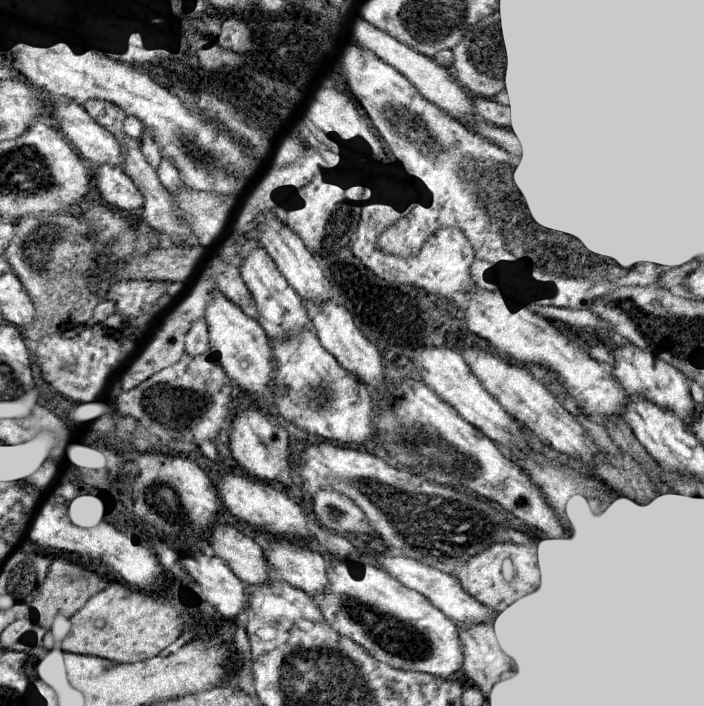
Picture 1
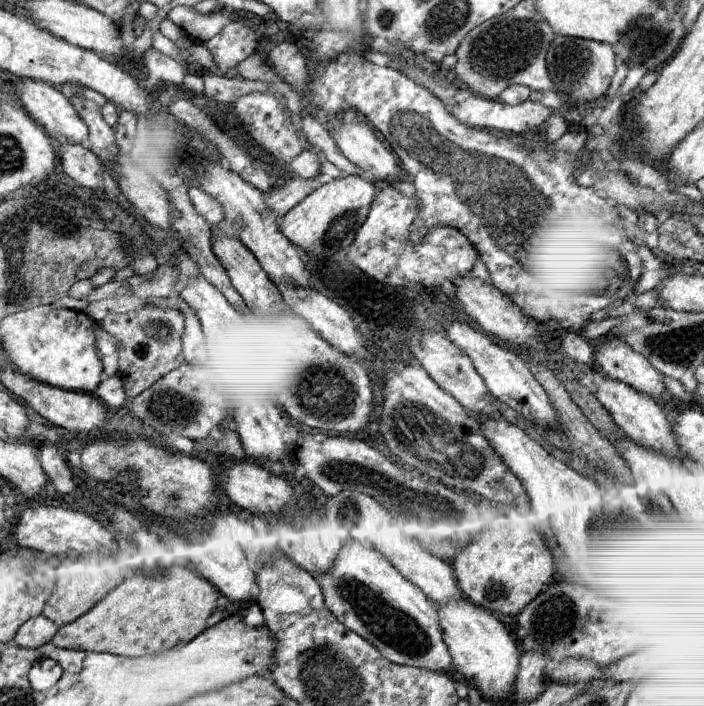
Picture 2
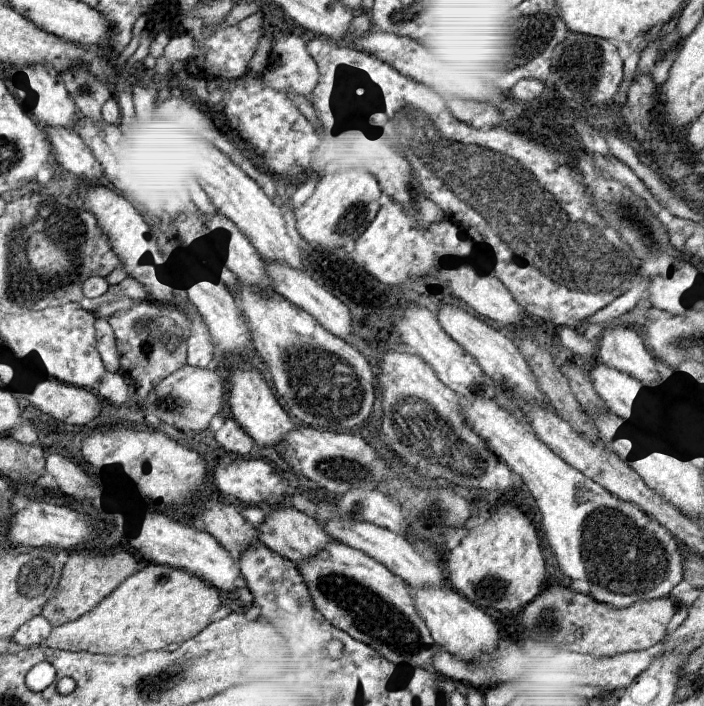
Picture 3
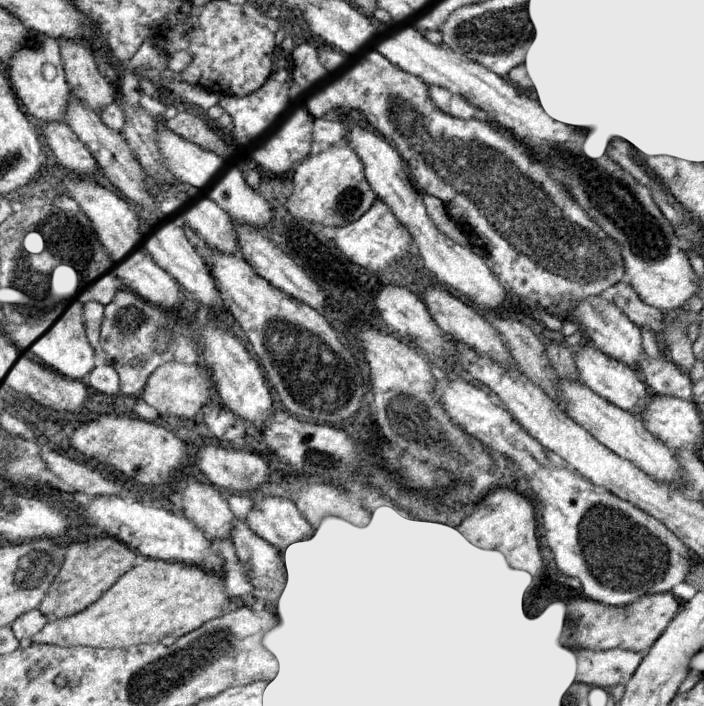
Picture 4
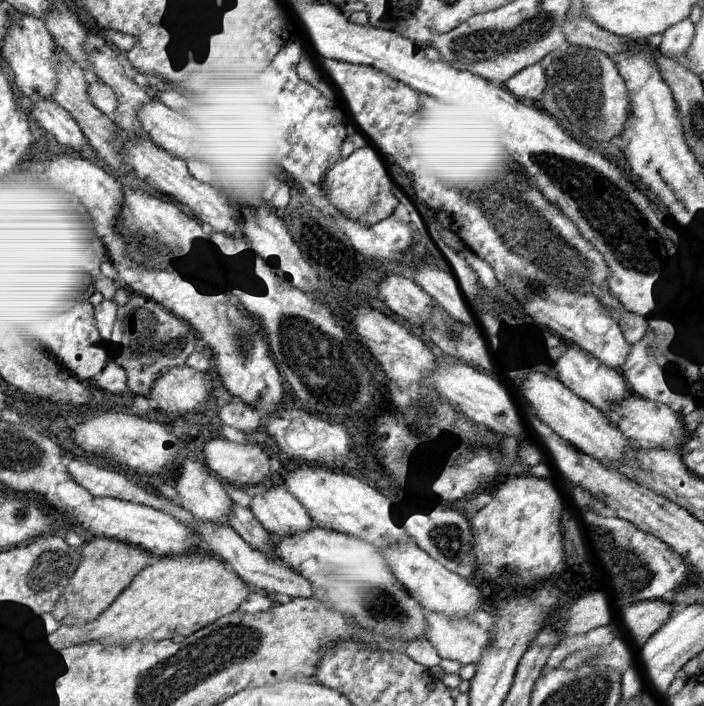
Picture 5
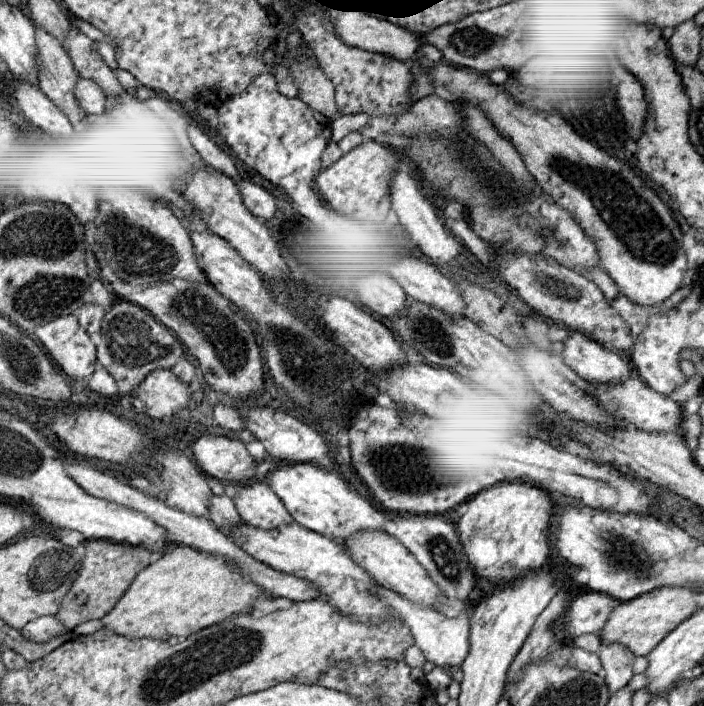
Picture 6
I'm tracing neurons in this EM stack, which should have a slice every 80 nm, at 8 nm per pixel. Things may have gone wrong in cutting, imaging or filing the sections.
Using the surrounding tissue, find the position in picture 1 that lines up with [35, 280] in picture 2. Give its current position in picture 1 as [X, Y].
[64, 301]

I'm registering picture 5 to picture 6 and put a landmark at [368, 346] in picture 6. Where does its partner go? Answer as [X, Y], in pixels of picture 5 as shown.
[380, 339]

